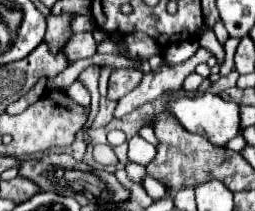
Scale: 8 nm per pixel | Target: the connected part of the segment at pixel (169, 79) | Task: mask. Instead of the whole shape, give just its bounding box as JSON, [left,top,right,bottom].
[115,46,213,118]

